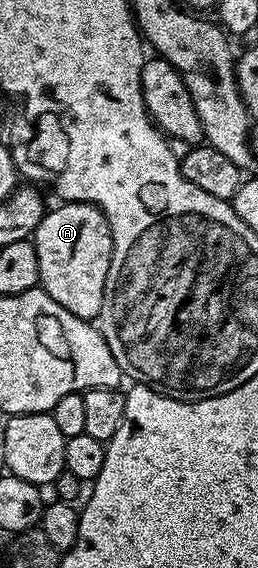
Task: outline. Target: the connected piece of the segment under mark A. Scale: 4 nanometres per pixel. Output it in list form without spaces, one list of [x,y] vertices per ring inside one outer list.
[[[63,201],[44,214],[37,225],[33,242],[37,249],[39,286],[57,305],[69,309],[73,317],[98,320],[105,277],[111,260],[111,226],[103,210],[94,203]]]

